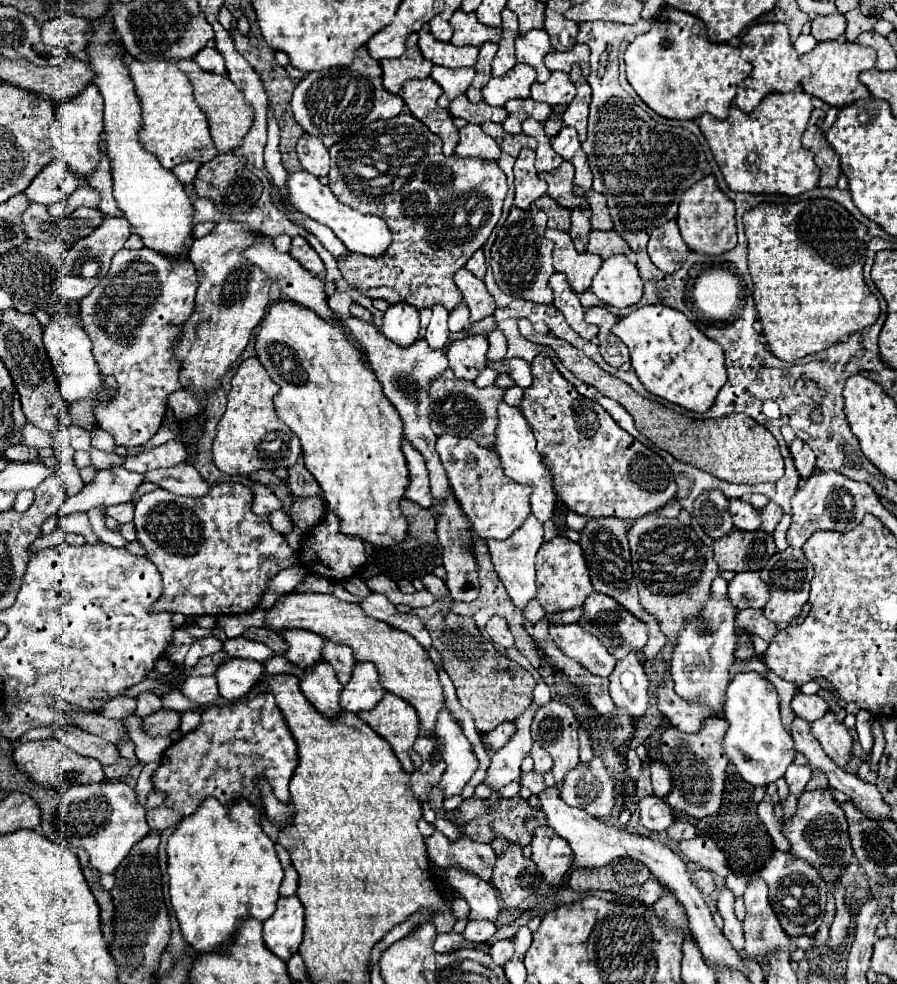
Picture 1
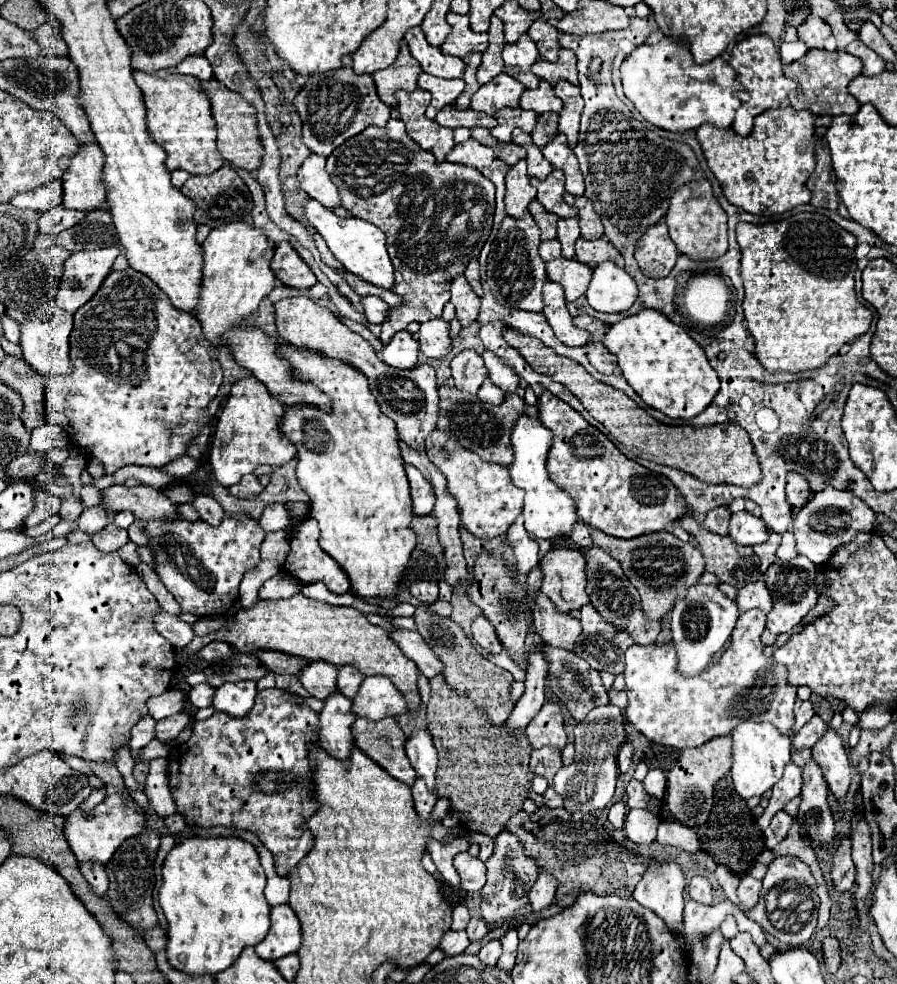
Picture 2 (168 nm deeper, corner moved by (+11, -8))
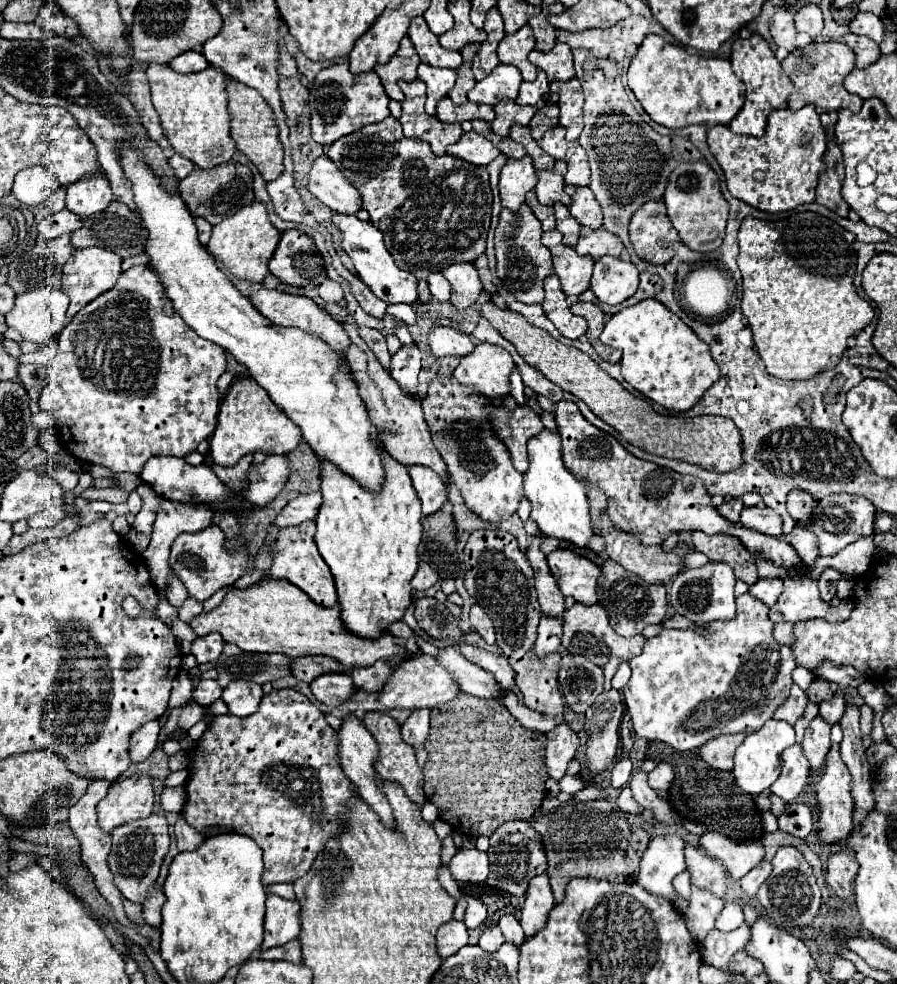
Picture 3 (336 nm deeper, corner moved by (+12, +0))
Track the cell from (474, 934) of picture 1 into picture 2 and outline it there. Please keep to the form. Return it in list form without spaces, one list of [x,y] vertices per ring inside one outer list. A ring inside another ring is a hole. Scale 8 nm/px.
[[[471,917],[469,925],[467,925],[467,935],[469,935],[469,941],[479,941],[479,939],[483,939],[487,931],[489,931],[487,921],[483,921],[481,917]]]

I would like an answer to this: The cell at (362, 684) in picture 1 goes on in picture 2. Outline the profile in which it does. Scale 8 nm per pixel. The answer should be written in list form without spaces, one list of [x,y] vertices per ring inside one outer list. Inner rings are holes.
[[[365,677],[357,697],[353,699],[353,713],[371,721],[383,717],[399,717],[409,713],[403,693],[387,677]]]

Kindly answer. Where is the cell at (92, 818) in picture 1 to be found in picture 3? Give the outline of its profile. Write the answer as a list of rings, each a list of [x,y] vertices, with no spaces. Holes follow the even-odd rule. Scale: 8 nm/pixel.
[[[134,775],[114,781],[108,795],[96,805],[98,825],[104,833],[112,833],[118,825],[152,815],[154,789],[148,775]]]

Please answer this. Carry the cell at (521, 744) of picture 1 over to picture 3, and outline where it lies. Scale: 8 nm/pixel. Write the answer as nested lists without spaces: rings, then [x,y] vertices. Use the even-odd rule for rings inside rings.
[[[540,619],[538,625],[538,637],[532,645],[532,655],[538,659],[546,659],[552,653],[560,651],[560,639],[562,639],[562,619]]]

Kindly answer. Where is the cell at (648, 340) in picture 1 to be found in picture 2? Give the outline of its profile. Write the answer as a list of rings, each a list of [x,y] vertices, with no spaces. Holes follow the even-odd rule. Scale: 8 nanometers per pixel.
[[[643,309],[637,315],[621,319],[609,327],[603,343],[619,359],[623,377],[633,391],[649,407],[667,417],[697,417],[719,391],[719,377],[709,365],[705,351],[685,333],[683,327],[669,321],[669,317],[659,311]]]

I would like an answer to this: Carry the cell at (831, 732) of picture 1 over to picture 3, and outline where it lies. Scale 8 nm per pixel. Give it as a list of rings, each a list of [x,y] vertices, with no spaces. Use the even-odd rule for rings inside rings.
[[[832,743],[820,783],[816,785],[820,805],[820,837],[824,843],[836,843],[852,833],[852,797],[850,773],[840,759],[838,745]]]

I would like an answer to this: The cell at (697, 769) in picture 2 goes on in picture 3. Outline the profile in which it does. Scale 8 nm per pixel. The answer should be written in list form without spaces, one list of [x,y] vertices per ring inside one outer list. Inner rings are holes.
[[[736,733],[736,735],[718,735],[716,739],[710,739],[700,747],[700,757],[714,769],[720,771],[731,771],[734,767],[732,757],[738,745],[742,743],[746,735]]]

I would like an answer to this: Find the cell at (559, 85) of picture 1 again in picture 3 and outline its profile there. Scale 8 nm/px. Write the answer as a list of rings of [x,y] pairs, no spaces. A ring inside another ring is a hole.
[[[538,71],[536,81],[532,81],[532,83],[524,81],[520,87],[520,93],[516,97],[518,105],[532,105],[536,109],[556,103],[556,101],[558,101],[558,95],[548,89],[548,79],[546,79],[544,71]]]

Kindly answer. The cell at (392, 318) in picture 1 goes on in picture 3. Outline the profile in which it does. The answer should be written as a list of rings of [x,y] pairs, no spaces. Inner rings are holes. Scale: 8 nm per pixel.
[[[416,343],[412,345],[402,345],[394,355],[392,355],[392,365],[390,365],[390,375],[400,383],[400,387],[408,395],[418,393],[418,371],[420,371],[420,359],[422,353]]]

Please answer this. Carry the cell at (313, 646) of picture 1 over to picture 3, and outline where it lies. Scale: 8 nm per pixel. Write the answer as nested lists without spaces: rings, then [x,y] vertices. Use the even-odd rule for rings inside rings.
[[[324,673],[310,683],[314,697],[330,707],[346,701],[356,689],[348,673]]]

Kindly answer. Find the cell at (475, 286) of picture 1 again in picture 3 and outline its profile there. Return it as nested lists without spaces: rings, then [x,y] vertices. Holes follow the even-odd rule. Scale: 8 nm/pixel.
[[[460,263],[460,265],[450,265],[442,269],[442,275],[450,281],[452,285],[452,305],[456,309],[466,309],[476,303],[478,295],[482,293],[482,283],[478,279],[478,271],[472,263]]]

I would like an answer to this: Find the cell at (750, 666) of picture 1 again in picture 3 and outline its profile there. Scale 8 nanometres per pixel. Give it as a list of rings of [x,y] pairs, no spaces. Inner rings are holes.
[[[748,593],[736,597],[736,617],[730,623],[706,625],[708,635],[696,635],[690,629],[660,629],[658,635],[644,641],[642,653],[630,659],[632,677],[622,689],[626,707],[636,735],[662,741],[678,751],[692,751],[724,733],[750,733],[774,717],[774,711],[786,701],[792,687],[792,671],[796,667],[790,647],[778,645],[772,637],[768,605]]]

